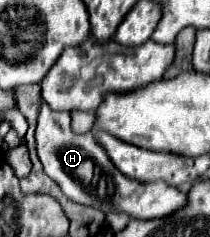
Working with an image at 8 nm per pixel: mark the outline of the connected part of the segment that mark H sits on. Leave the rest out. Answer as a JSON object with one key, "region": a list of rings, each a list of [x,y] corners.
{"region":[[[40,99],[40,111],[36,119],[36,153],[44,165],[48,177],[52,177],[64,195],[80,205],[100,209],[102,213],[128,213],[134,219],[158,219],[168,217],[174,211],[186,207],[186,195],[170,185],[162,185],[162,181],[152,181],[150,185],[142,185],[138,181],[130,181],[122,177],[110,159],[106,159],[104,149],[94,141],[92,133],[78,135],[70,127],[68,113],[54,113],[44,99]]]}

